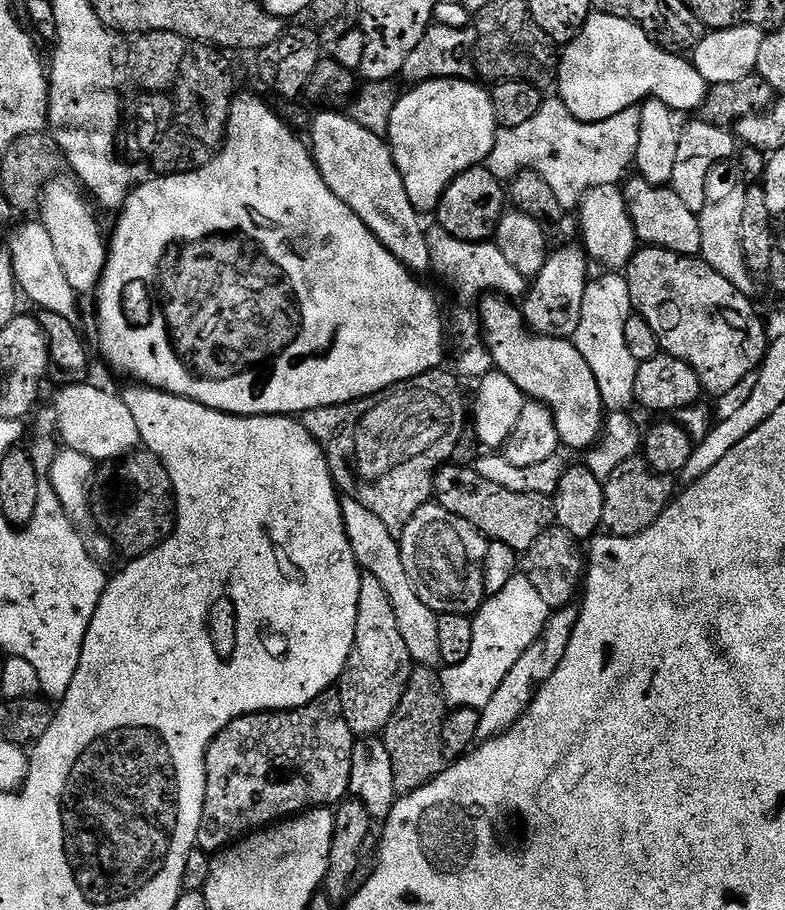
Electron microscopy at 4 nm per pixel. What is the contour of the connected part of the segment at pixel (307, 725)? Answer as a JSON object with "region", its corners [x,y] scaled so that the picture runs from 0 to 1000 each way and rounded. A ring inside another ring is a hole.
{"region":[[[419,758],[383,778],[304,787],[268,815],[262,829],[262,877],[250,931],[274,938],[322,912],[350,907],[389,890],[428,886],[445,874],[451,810],[436,785],[432,759]]]}

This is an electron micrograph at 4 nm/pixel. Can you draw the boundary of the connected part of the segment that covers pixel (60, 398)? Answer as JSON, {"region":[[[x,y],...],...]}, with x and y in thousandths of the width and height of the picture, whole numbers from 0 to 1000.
{"region":[[[121,421],[84,422],[69,441],[73,453],[71,475],[82,482],[82,492],[110,499],[118,508],[146,508],[180,491],[176,468],[166,456],[157,434],[121,426]]]}

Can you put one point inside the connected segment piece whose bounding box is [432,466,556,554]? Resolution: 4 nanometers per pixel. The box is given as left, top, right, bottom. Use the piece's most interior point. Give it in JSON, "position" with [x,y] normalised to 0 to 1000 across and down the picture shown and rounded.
{"position":[642,566]}

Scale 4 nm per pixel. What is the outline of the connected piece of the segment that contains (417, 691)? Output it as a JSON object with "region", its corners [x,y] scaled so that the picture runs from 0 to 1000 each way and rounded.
{"region":[[[544,731],[529,733],[513,760],[512,771],[487,805],[489,819],[497,827],[497,837],[501,838],[506,874],[535,867],[566,847],[568,832],[563,820],[563,793],[569,784],[571,774],[562,758],[559,740]]]}

